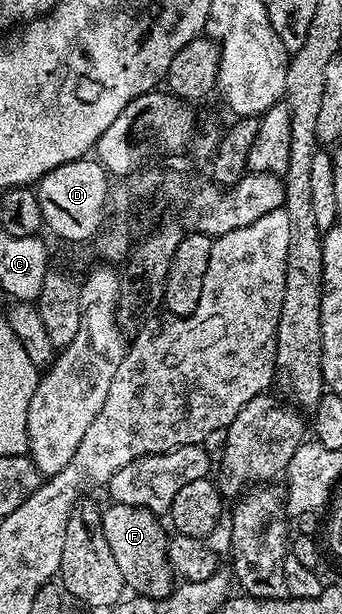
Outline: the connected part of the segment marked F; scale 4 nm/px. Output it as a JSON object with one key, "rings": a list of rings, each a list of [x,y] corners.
{"rings":[[[109,502],[107,506],[100,516],[100,527],[115,560],[118,561],[125,588],[146,598],[166,597],[174,588],[174,572],[168,561],[169,536],[164,535],[163,525],[156,520],[159,519],[157,512],[114,502]]]}

